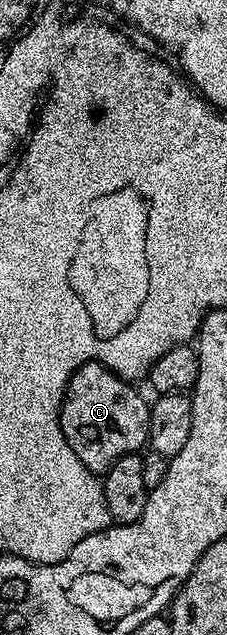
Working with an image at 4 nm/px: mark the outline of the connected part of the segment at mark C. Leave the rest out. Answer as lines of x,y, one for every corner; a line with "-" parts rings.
97,361
85,363
69,379
63,405
59,408
61,431
69,447
73,447
73,455
77,455
77,459
81,459
81,463
85,463
85,467
89,467
96,475
106,473
109,466
121,459
121,455
140,452
148,444
149,401
135,389
138,388
132,382
123,380
112,369
106,369

